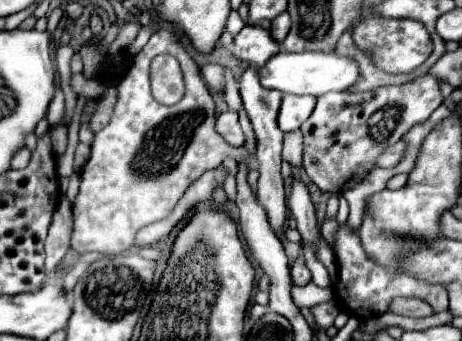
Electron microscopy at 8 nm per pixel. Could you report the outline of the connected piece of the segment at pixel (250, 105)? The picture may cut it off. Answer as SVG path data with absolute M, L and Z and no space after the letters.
M248 67L240 79L240 95L242 95L244 109L250 117L250 123L252 123L254 133L256 133L256 161L258 161L258 173L260 173L260 177L258 177L258 203L266 209L274 233L280 237L280 241L286 241L284 233L280 233L280 227L286 221L284 179L280 173L280 169L282 169L282 135L284 133L278 127L278 109L280 109L282 93L276 93L276 89L264 89L260 85L258 69Z

